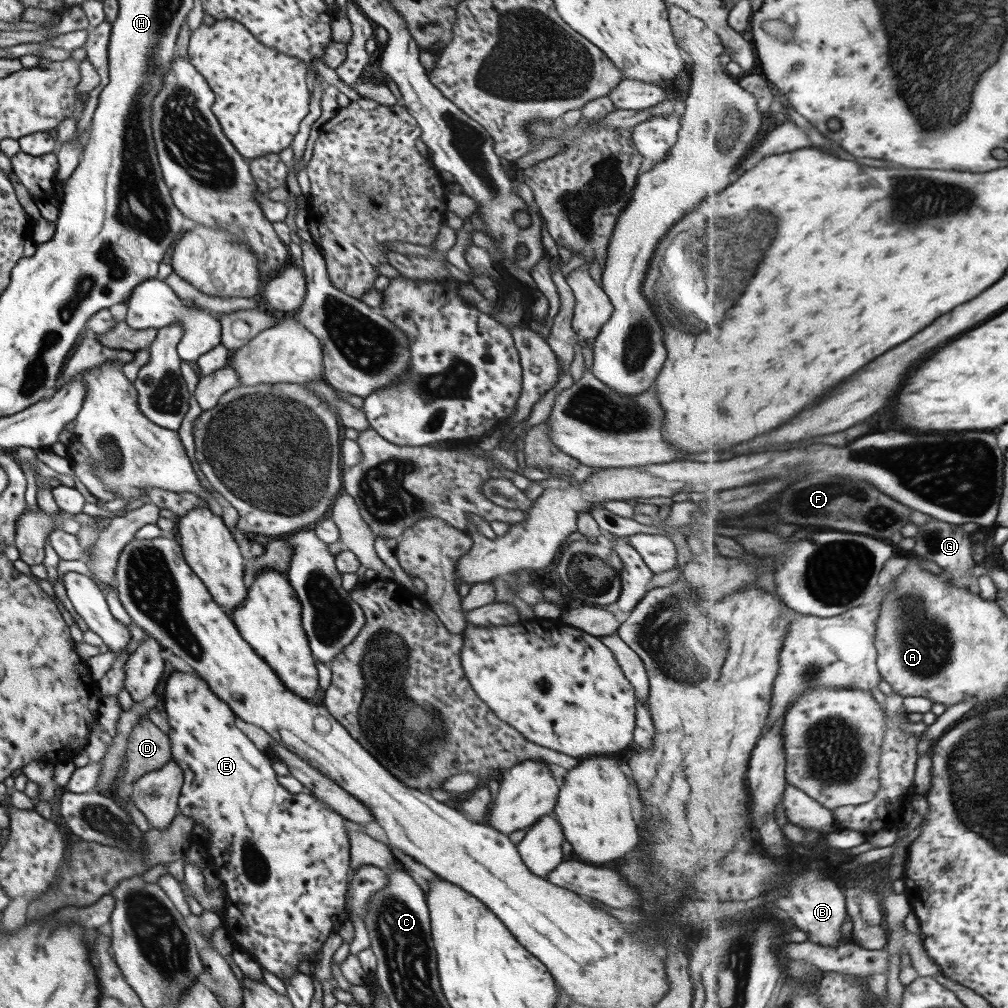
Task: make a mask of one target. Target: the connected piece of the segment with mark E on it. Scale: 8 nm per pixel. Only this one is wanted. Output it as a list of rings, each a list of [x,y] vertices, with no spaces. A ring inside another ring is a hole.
[[[178,671],[168,674],[166,677],[165,685],[162,687],[163,710],[165,715],[167,715],[167,722],[170,728],[168,739],[170,740],[171,758],[183,771],[183,785],[176,802],[177,813],[183,816],[190,816],[194,820],[194,826],[200,826],[208,832],[208,837],[203,844],[206,850],[206,867],[217,874],[226,894],[225,907],[221,912],[222,926],[226,930],[226,934],[231,938],[234,950],[241,950],[244,953],[251,954],[259,966],[281,980],[294,976],[295,973],[299,973],[297,964],[303,956],[307,956],[313,965],[317,962],[321,954],[321,946],[327,940],[327,936],[337,933],[341,923],[348,918],[348,911],[344,906],[344,896],[346,895],[349,881],[348,873],[350,872],[350,866],[348,865],[350,844],[344,826],[346,819],[313,795],[304,793],[291,794],[283,786],[279,786],[271,767],[272,761],[268,760],[261,751],[257,750],[253,743],[245,737],[245,734],[233,725],[234,714],[229,710],[229,706],[219,700],[220,698],[215,696],[215,693],[207,687],[207,684],[200,677],[195,676],[195,674]]]

